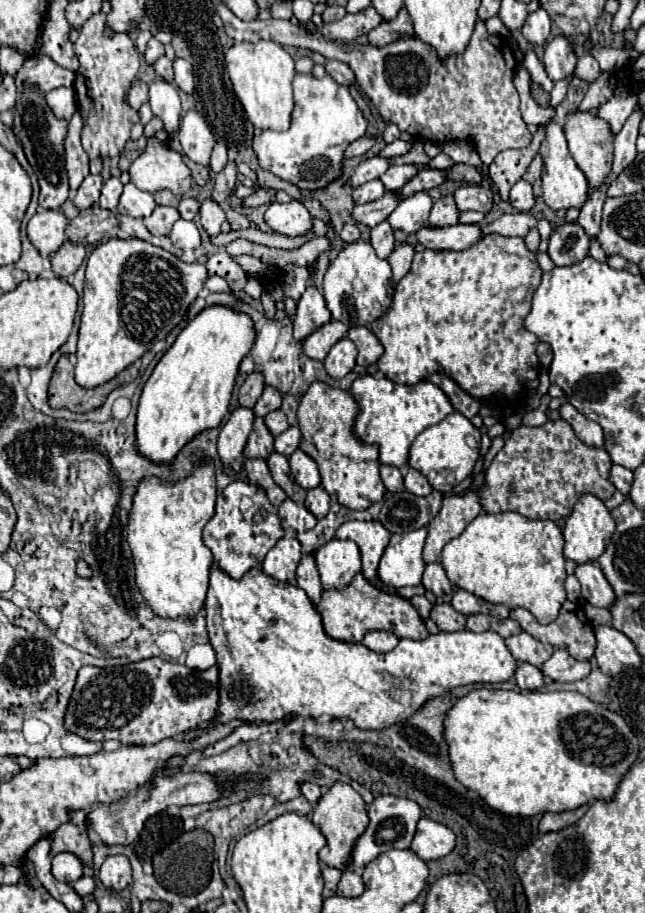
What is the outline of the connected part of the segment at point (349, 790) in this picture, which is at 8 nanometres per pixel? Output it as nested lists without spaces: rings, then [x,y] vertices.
[[[335,781],[335,783],[319,797],[311,821],[319,827],[319,831],[321,831],[323,837],[327,839],[327,845],[319,851],[319,859],[325,861],[329,867],[345,869],[355,839],[357,839],[357,837],[365,831],[365,827],[367,827],[367,809],[365,809],[365,803],[363,803],[361,795],[359,795],[351,785],[341,783],[341,781]]]

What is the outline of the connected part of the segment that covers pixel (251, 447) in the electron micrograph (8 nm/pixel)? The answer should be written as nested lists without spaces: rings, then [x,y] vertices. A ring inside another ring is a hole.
[[[255,417],[253,431],[249,435],[249,441],[245,445],[245,457],[257,457],[257,459],[267,459],[275,451],[273,447],[273,435],[265,427],[261,417]]]

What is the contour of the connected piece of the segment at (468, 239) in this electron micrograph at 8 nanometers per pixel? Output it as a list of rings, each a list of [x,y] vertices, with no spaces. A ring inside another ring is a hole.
[[[461,223],[451,227],[423,227],[417,233],[417,239],[425,249],[465,251],[483,239],[483,231],[481,225],[461,225]]]

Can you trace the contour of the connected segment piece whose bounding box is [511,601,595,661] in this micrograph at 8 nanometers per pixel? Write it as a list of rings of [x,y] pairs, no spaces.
[[[571,601],[563,603],[559,617],[549,625],[541,625],[527,609],[513,609],[511,619],[519,621],[523,631],[535,639],[549,643],[555,649],[565,649],[577,661],[587,661],[595,653],[593,625],[583,609]]]

